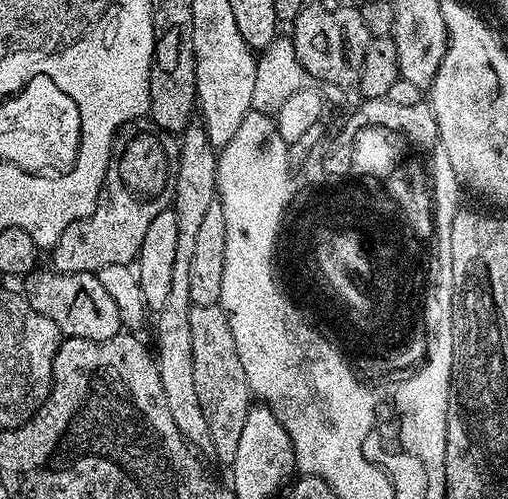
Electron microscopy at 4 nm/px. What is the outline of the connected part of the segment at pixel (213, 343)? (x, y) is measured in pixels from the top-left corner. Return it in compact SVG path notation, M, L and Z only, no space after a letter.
M221 304L195 305L190 311L192 323L192 368L196 382L196 396L212 431L213 456L226 463L236 459L236 447L240 444L244 419L252 404L252 394L240 355L236 355L236 339L232 339L232 327L228 327L226 312Z

